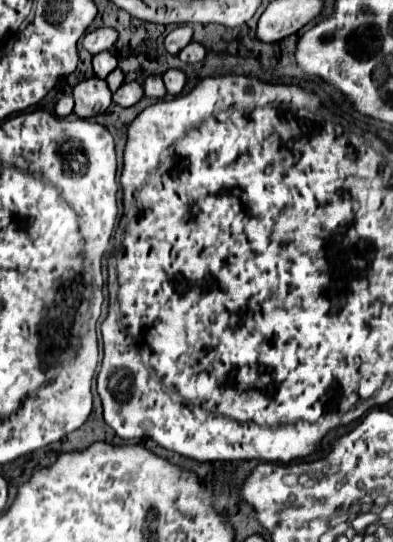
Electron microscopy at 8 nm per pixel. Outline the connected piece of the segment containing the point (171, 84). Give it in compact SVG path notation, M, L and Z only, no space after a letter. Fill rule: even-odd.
M172 68L172 70L168 70L162 78L164 78L164 86L166 86L166 90L168 90L170 96L178 96L178 94L182 92L184 82L186 82L186 76L184 76L182 70Z

